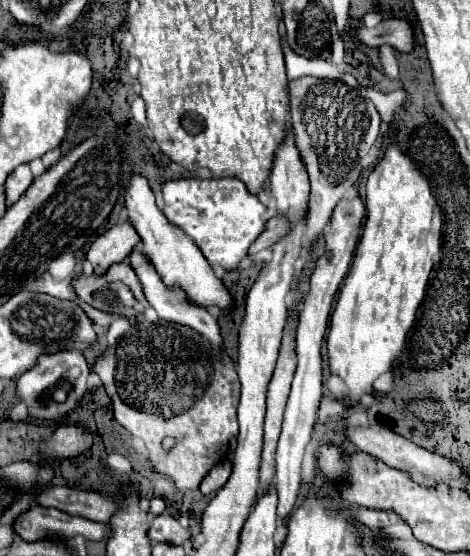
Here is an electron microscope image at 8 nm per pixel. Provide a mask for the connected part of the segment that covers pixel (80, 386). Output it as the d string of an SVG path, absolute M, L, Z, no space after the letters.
M63 349L59 353L49 353L39 357L35 369L23 373L17 381L17 393L21 401L29 407L29 415L37 419L61 419L67 415L77 401L87 391L87 377L89 365L79 349Z

